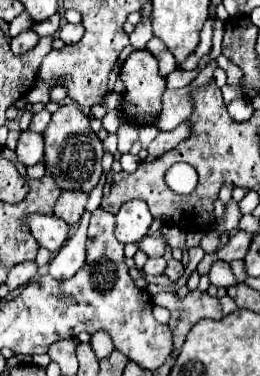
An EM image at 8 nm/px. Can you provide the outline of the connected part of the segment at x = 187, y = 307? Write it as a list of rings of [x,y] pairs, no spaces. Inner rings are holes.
[[[198,289],[192,291],[192,293],[188,293],[184,299],[178,299],[172,293],[160,293],[152,301],[156,305],[166,307],[172,313],[172,319],[170,319],[168,325],[170,325],[172,335],[174,335],[174,351],[172,351],[174,359],[178,357],[188,331],[200,319],[206,319],[206,317],[210,317],[210,319],[222,319],[222,309],[220,309],[218,299],[210,297],[208,293],[202,293]]]

